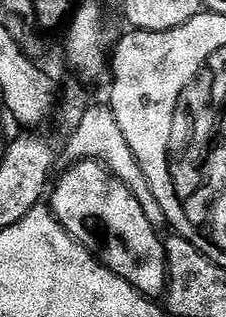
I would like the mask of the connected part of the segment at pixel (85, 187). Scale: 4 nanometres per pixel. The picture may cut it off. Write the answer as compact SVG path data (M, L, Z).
M81 160L76 163L77 167L73 170L73 186L59 186L54 192L52 189L49 206L53 211L53 214L59 220L60 224L81 246L87 248L94 257L97 257L101 263L104 264L111 272L115 272L121 279L126 280L133 288L139 291L147 298L154 300L160 299L166 290L166 284L169 282L169 273L167 272L167 260L166 260L166 248L162 235L158 232L158 229L150 222L149 214L143 212L143 206L139 203L139 200L135 199L134 193L127 188L127 184L123 184L123 180L119 180L112 172L103 165L102 162L95 162L92 160Z

